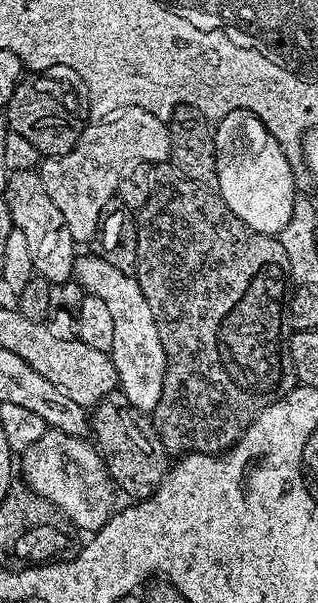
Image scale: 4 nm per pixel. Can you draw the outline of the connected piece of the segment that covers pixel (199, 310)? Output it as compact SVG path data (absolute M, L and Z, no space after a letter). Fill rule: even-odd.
M174 177L174 180L172 180L171 183L159 182L157 186L155 186L154 192L148 197L148 201L137 212L136 222L138 224L138 270L136 272L136 278L140 285L140 289L144 293L144 297L148 301L148 309L152 309L152 317L156 321L156 333L160 333L160 345L164 345L164 353L166 354L164 389L160 393L160 401L156 405L156 409L152 412L154 431L158 434L160 441L166 446L166 450L171 456L181 457L188 454L221 455L229 451L230 448L237 443L238 438L250 428L250 422L254 419L254 416L259 415L264 408L270 406L275 399L279 398L280 392L283 390L282 363L284 367L284 355L283 352L282 355L278 352L278 338L281 337L282 331L284 332L284 296L288 291L288 286L286 287L286 283L288 284L288 253L284 253L284 245L282 244L281 238L265 235L264 233L256 233L256 229L248 229L248 225L244 225L244 221L240 221L240 217L236 217L236 213L232 213L228 209L228 205L223 201L217 190L196 185L191 179Z

